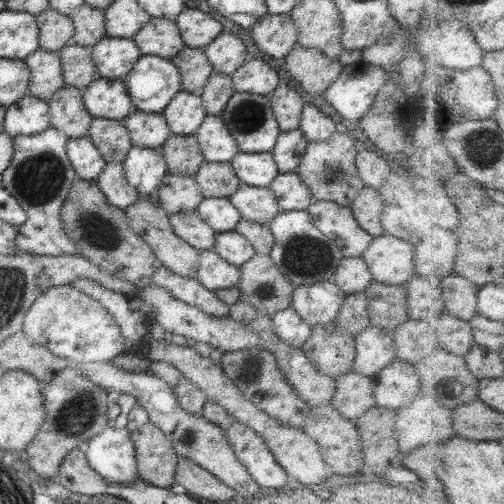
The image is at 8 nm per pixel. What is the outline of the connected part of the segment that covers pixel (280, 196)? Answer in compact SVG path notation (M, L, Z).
M295 172L278 174L267 187L275 195L278 208L282 211L305 211L313 201L309 189Z

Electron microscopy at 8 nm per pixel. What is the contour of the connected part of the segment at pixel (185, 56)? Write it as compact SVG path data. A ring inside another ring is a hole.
M183 47L171 60L180 74L180 90L200 96L209 75L211 65L203 49Z

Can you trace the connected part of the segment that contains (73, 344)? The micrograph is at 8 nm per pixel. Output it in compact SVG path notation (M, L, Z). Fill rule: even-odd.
M71 285L49 287L45 293L39 295L21 322L21 332L35 344L45 347L50 354L64 358L69 363L107 362L120 355L125 348L121 331L112 316L90 296L77 292Z

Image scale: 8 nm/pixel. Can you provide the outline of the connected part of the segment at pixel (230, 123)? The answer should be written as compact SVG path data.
M234 91L220 117L223 126L237 143L238 149L245 153L269 153L280 131L272 114L268 96Z

